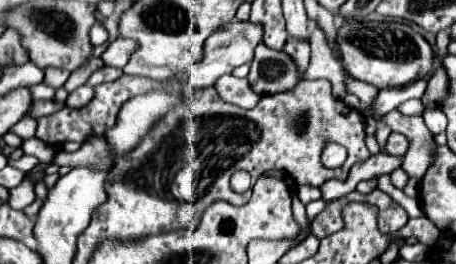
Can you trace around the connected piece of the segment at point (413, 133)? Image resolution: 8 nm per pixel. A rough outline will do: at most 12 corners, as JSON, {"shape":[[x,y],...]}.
{"shape":[[391,110],[381,118],[409,138],[403,170],[423,178],[431,164],[433,134],[421,116]]}

